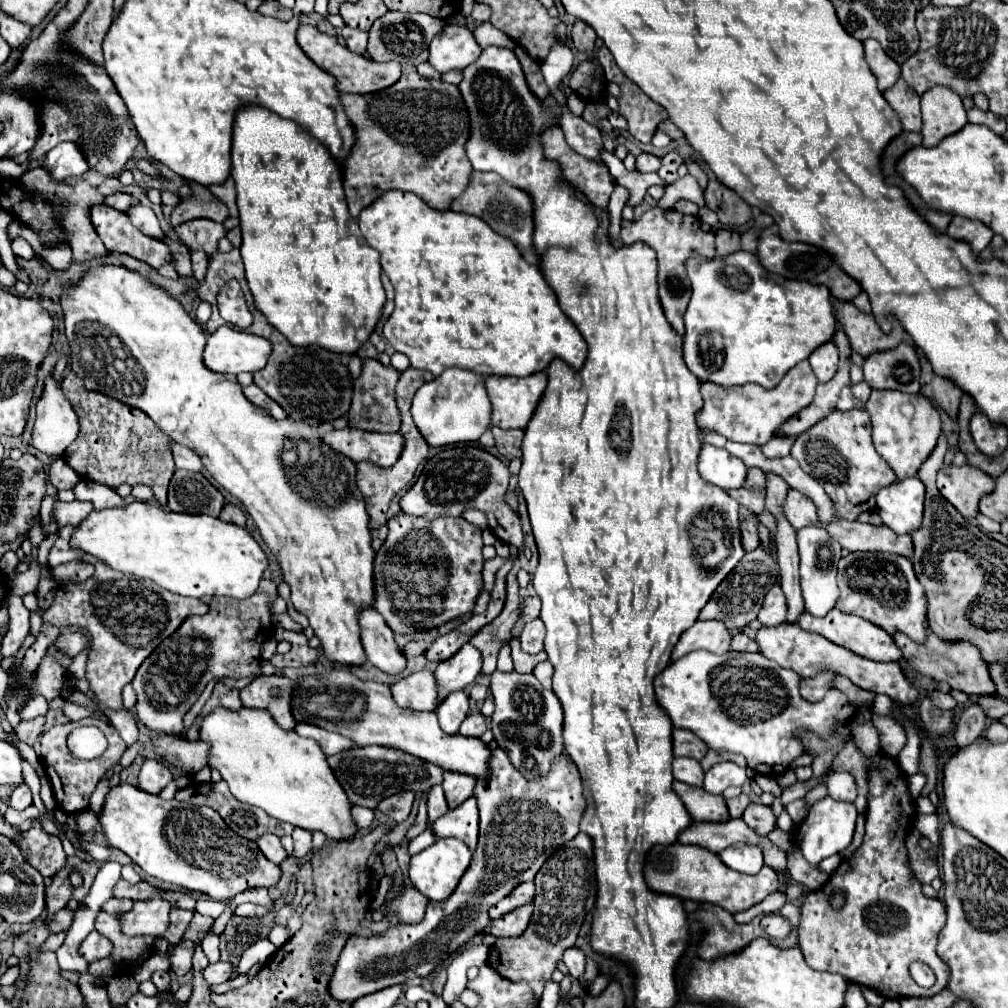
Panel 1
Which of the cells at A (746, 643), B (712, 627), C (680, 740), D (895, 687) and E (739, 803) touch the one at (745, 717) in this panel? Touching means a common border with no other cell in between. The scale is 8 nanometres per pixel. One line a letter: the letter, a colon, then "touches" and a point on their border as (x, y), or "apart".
A: touches (744, 651)
B: touches (700, 649)
C: touches (694, 735)
D: touches (779, 664)
E: apart

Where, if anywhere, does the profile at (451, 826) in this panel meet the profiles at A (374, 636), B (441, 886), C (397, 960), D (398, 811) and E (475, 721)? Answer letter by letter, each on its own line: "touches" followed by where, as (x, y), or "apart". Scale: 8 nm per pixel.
A: apart
B: touches (457, 839)
C: touches (478, 820)
D: apart
E: apart

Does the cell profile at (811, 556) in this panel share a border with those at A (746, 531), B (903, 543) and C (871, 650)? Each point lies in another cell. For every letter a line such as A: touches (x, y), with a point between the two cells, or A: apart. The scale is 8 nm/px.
A: apart
B: touches (833, 536)
C: touches (818, 615)

